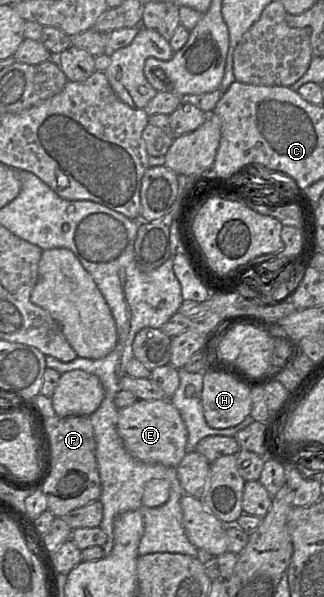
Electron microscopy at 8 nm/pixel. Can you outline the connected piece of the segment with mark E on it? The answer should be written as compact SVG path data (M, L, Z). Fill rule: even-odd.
M138 399L132 405L119 409L117 429L127 451L142 462L177 467L187 453L188 430L169 399Z

